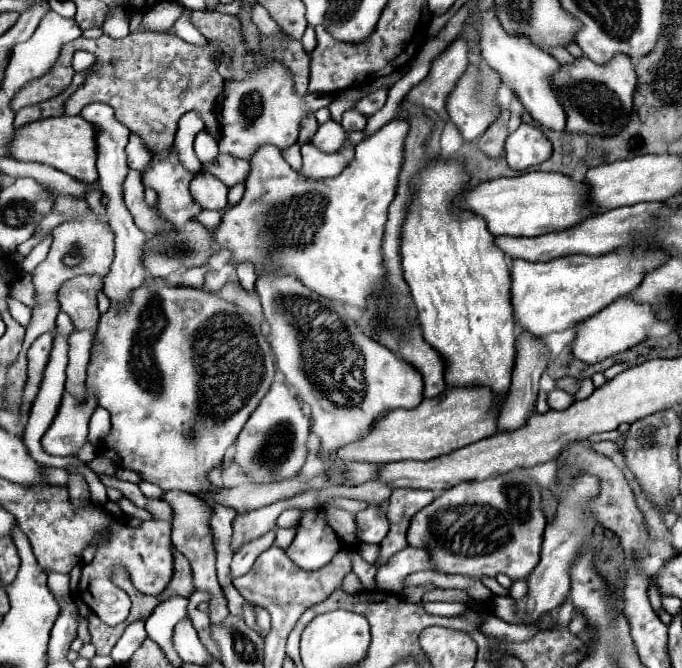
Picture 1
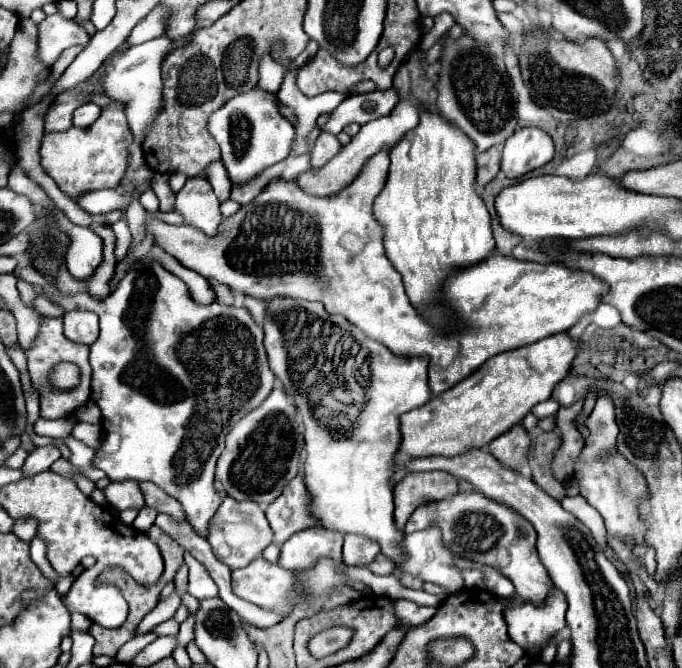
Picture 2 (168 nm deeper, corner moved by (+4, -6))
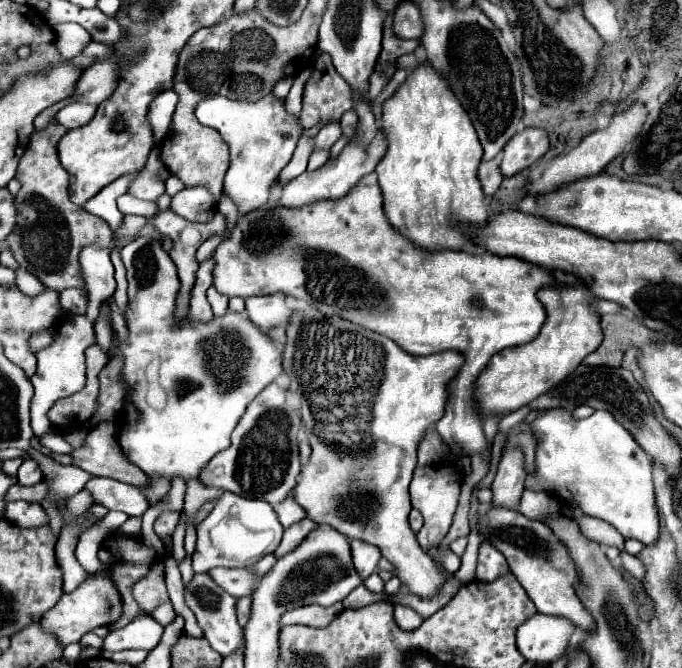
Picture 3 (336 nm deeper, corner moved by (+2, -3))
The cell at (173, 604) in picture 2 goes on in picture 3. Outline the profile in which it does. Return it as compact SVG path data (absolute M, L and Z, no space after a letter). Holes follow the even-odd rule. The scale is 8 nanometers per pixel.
M224 491L220 495L220 499L216 501L212 513L198 525L196 531L198 531L198 543L196 543L196 551L192 555L192 569L194 569L194 573L208 573L214 567L252 567L252 565L256 565L264 555L272 553L278 547L284 529L278 523L274 509L266 501L246 499L246 497Z

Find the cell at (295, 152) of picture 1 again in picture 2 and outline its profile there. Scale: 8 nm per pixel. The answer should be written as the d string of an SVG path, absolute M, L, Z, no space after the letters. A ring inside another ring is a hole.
M408 98L404 102L398 102L396 108L388 116L364 124L360 128L360 132L350 140L350 144L342 146L342 150L326 166L322 166L318 170L304 172L298 178L298 186L304 192L312 194L312 196L332 196L332 194L344 190L358 176L358 172L362 172L362 168L364 168L364 164L366 164L368 158L372 158L376 152L380 152L384 148L390 150L394 144L400 142L400 138L404 136L404 132L408 132L408 130L412 130L412 128L418 126L418 114L420 114L420 110L418 110L418 104L416 104L416 98Z

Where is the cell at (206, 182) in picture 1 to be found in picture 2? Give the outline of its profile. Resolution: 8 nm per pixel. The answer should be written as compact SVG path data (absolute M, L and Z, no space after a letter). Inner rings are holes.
M204 177L186 180L184 188L176 194L174 212L182 214L188 226L204 232L206 236L216 236L218 226L222 222L220 202Z

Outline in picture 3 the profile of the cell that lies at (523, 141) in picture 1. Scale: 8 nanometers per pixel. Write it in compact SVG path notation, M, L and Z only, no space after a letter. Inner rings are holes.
M536 127L522 129L502 149L502 163L500 163L502 173L510 177L520 173L522 169L528 169L548 151L548 147L550 141L544 129L536 129Z

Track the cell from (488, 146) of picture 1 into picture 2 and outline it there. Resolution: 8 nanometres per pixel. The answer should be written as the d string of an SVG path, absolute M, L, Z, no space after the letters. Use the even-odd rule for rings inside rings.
M490 148L482 154L476 154L478 164L478 186L486 186L490 180L496 178L500 170L500 152L496 148Z

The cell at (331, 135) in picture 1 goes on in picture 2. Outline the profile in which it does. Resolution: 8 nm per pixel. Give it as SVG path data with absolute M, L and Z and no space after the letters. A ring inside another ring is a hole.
M322 132L322 134L318 136L318 140L314 142L314 146L312 146L310 164L312 164L314 168L322 168L332 156L336 156L336 154L340 152L340 148L342 148L342 144L338 142L336 136Z

